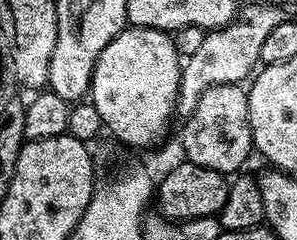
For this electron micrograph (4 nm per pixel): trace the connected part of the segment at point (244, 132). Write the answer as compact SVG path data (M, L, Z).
M241 84L237 85L213 85L200 95L200 103L185 118L186 126L182 129L182 149L186 152L185 160L200 167L211 168L225 175L234 175L254 149L254 136L250 126L250 112L248 111L249 92Z

